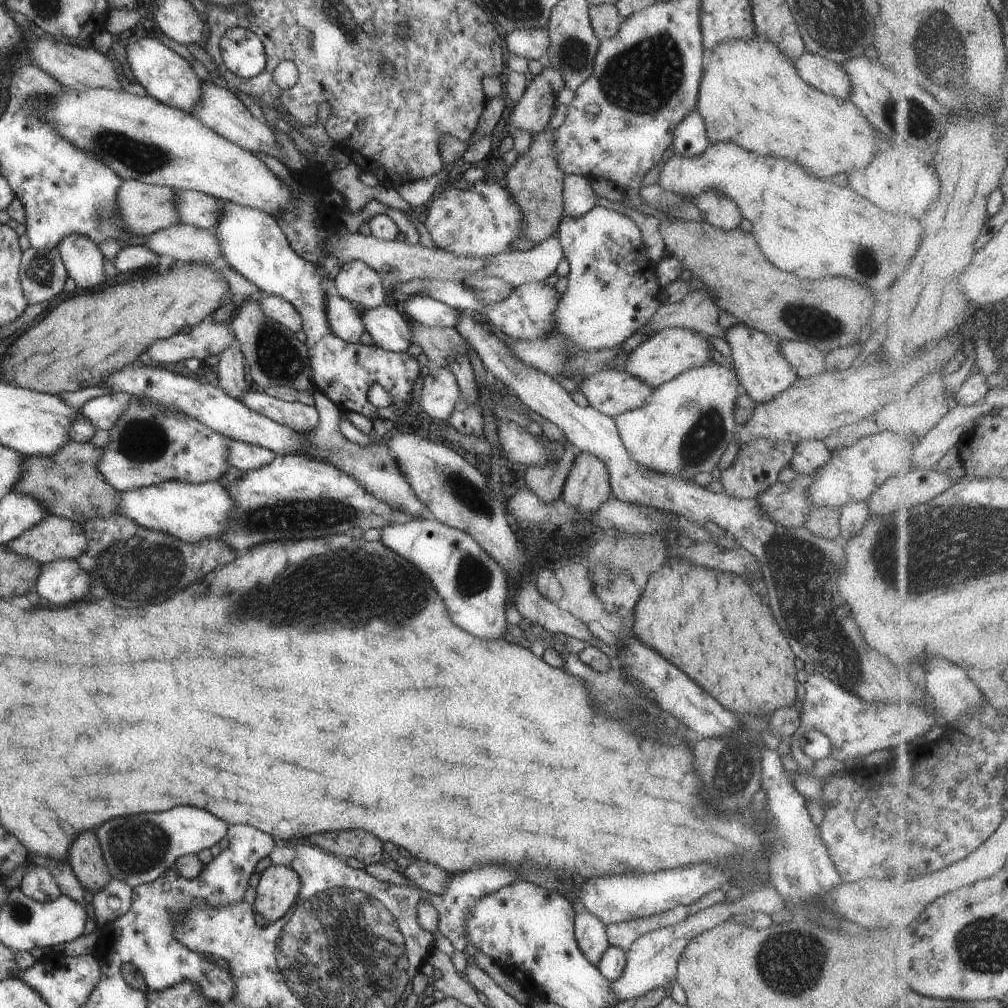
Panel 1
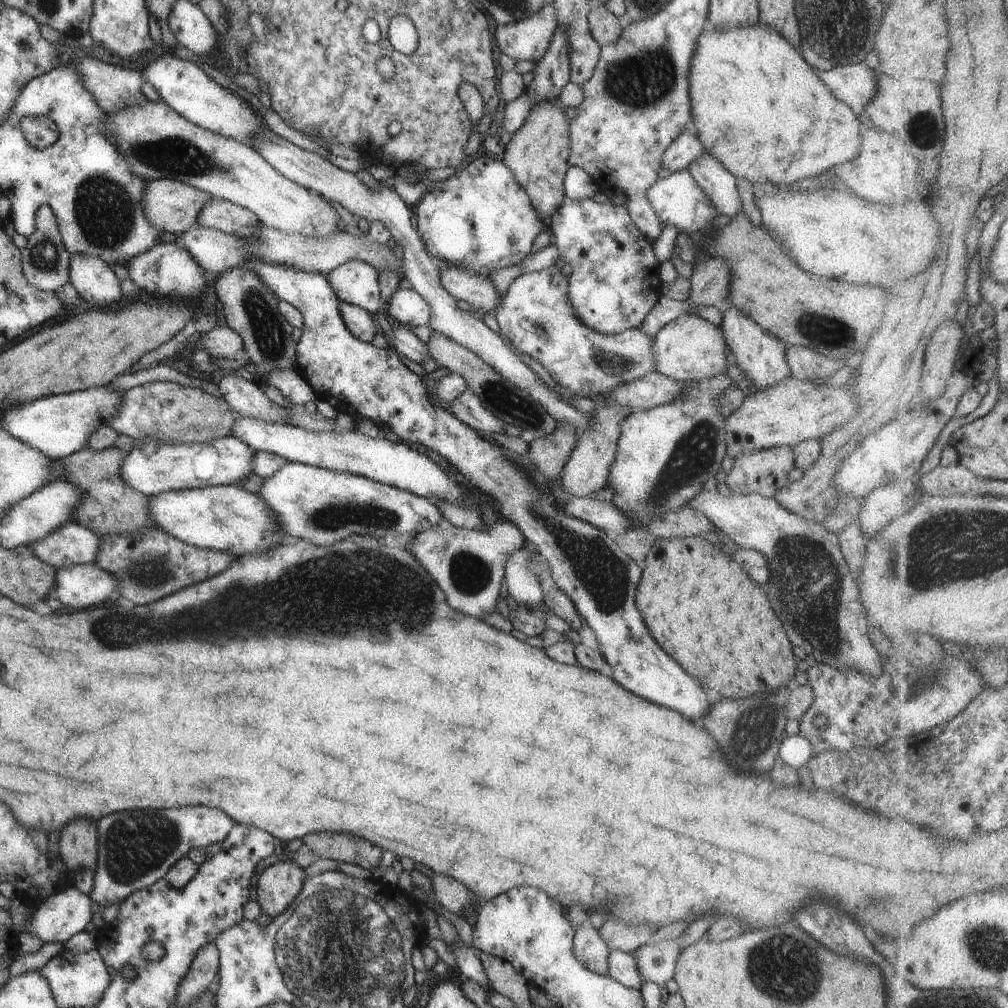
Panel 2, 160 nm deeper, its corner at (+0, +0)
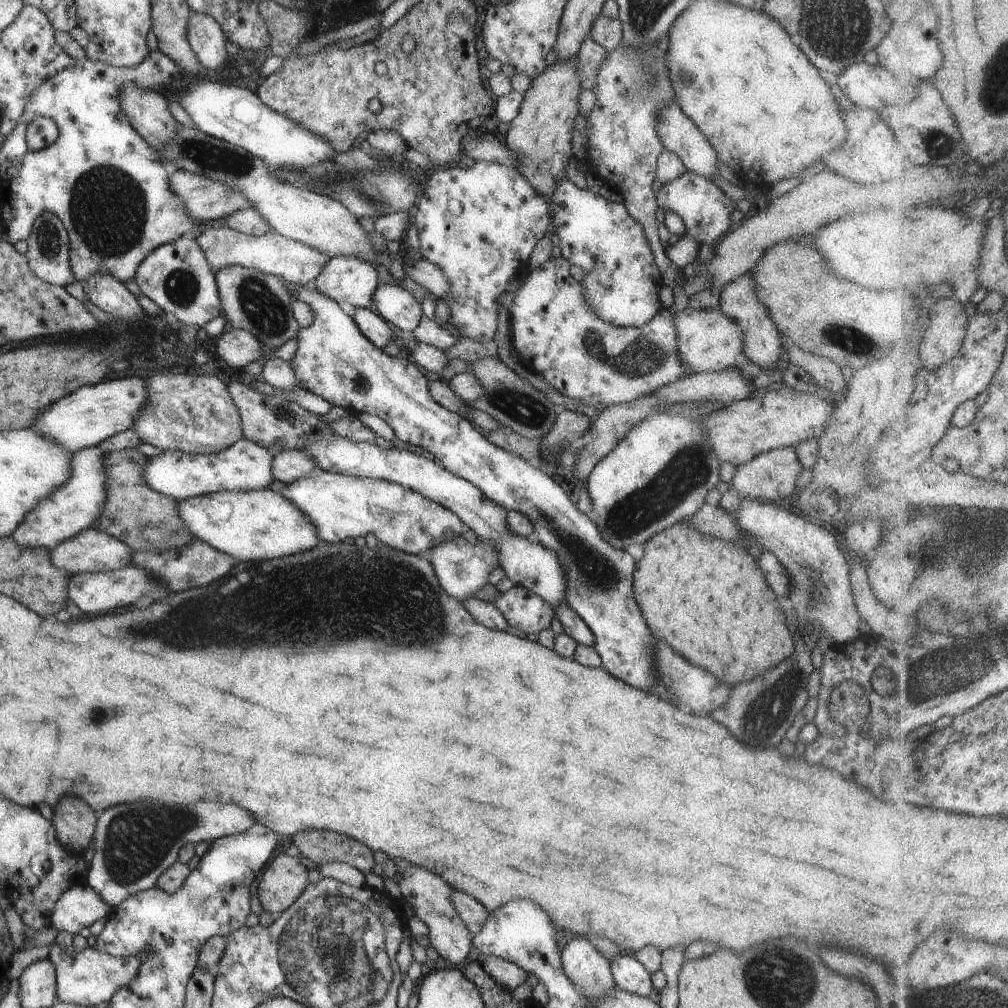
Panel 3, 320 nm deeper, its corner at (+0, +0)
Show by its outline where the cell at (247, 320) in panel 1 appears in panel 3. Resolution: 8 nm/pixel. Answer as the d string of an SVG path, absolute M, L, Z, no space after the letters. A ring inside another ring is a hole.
M227 265L215 271L214 279L222 316L229 327L243 329L252 334L265 348L274 351L284 342L296 336L300 326L290 309L293 297L283 287L277 275L268 275L239 265Z

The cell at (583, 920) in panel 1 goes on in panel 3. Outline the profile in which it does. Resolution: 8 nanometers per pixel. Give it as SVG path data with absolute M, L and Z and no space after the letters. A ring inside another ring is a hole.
M574 937L560 952L563 974L584 996L597 1001L614 988L610 961L603 958L594 945L583 937Z

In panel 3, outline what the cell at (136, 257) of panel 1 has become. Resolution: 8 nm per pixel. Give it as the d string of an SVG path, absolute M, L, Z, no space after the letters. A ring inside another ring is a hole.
M184 235L154 248L136 268L133 282L143 296L154 302L164 313L171 312L184 325L203 328L216 316L222 316L218 288L203 251L195 236Z

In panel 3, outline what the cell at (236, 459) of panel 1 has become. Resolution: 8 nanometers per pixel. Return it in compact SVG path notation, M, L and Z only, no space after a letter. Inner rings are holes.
M291 449L273 456L271 474L275 480L288 484L299 477L313 473L315 467L317 467L315 461L312 462L312 458L307 453L303 450Z

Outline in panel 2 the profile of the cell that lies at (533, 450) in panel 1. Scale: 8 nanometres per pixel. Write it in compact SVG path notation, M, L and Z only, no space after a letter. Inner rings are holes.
M469 388L465 389L465 392L454 398L448 405L453 416L475 429L478 434L499 432L503 428L503 422L487 412L478 396Z

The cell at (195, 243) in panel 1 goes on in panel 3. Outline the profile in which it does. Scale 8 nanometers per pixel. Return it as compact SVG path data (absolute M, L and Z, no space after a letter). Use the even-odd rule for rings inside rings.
M229 227L212 228L195 234L195 242L203 251L213 272L227 265L239 265L250 269L257 269L268 275L277 275L291 284L308 286L323 268L329 257L314 248L300 242L285 238L276 232L265 233L261 236L246 235Z

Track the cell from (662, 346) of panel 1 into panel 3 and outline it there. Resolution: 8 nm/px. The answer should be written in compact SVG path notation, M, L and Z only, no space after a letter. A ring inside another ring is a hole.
M687 306L675 313L674 325L679 359L693 373L722 371L734 366L733 362L737 360L737 356L744 352L739 325L733 319L723 315L718 306L702 310Z

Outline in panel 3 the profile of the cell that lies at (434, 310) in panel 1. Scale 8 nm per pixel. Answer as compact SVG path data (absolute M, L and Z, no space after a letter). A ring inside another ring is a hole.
M384 284L371 295L374 311L385 321L399 330L411 330L422 317L420 303L403 287Z

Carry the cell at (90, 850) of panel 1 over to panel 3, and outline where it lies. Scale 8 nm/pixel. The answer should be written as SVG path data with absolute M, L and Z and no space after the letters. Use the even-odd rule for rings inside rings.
M63 796L55 804L51 818L60 845L71 853L83 854L94 835L93 810L79 798Z

